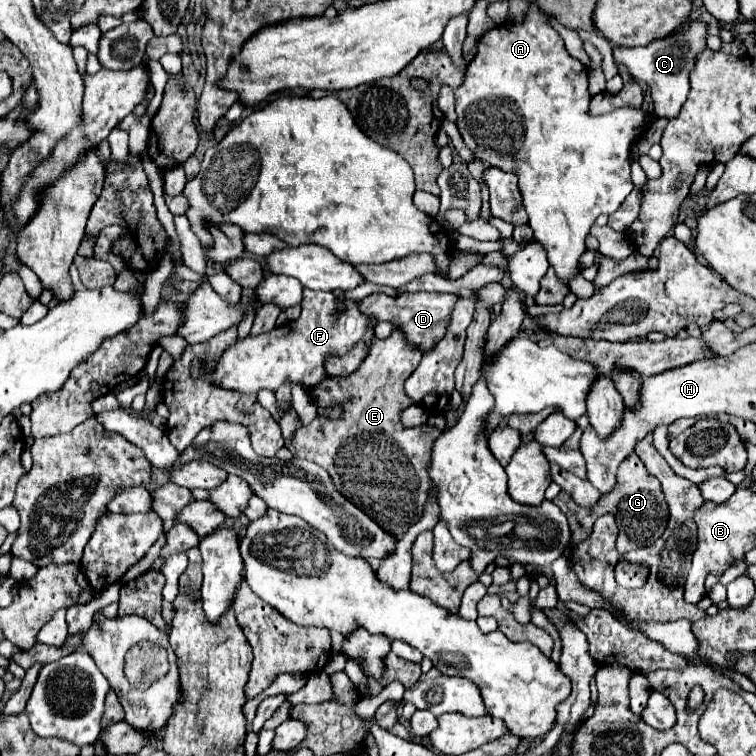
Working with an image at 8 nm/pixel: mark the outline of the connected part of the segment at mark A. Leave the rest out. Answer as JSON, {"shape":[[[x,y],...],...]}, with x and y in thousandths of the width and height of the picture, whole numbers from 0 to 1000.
{"shape":[[[697,1],[697,15],[692,20],[692,28],[687,28],[687,30],[665,30],[665,33],[652,36],[649,41],[644,41],[634,52],[631,73],[618,86],[615,104],[612,104],[610,115],[602,118],[602,144],[604,144],[604,152],[607,152],[604,168],[607,168],[610,179],[612,179],[615,192],[626,200],[626,205],[631,210],[639,210],[639,213],[649,216],[652,221],[660,221],[665,226],[687,231],[687,250],[692,255],[692,271],[694,271],[694,279],[700,284],[700,300],[705,303],[705,313],[721,327],[726,348],[734,356],[734,361],[742,369],[742,374],[753,377],[753,372],[761,369],[769,361],[766,343],[776,332],[774,316],[779,311],[782,298],[787,295],[787,290],[795,282],[808,284],[811,279],[816,279],[816,274],[827,266],[827,261],[837,250],[837,242],[835,242],[835,234],[832,234],[832,202],[835,202],[837,187],[843,187],[851,179],[851,171],[853,171],[851,155],[853,155],[853,149],[848,144],[845,147],[840,147],[840,144],[821,144],[816,149],[803,149],[803,152],[795,152],[795,155],[779,155],[776,144],[779,144],[782,123],[776,120],[776,89],[766,78],[761,78],[761,75],[755,75],[750,70],[742,46],[729,36],[726,28],[729,28],[729,20],[724,20],[708,1]]]}

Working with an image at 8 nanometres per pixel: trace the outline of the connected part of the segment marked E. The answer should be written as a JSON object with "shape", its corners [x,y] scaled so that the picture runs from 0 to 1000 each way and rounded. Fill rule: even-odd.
{"shape":[[[520,433],[515,446],[493,451],[491,467],[470,493],[451,501],[438,499],[438,504],[430,504],[411,520],[419,538],[454,536],[454,552],[438,557],[422,549],[406,565],[393,565],[388,583],[377,586],[390,604],[427,618],[454,657],[475,668],[480,679],[515,705],[522,705],[522,710],[533,710],[560,679],[570,642],[565,623],[565,615],[570,615],[570,591],[583,575],[570,562],[536,567],[528,557],[528,546],[546,533],[538,530],[533,507],[554,478],[557,462],[538,454],[530,433]]]}

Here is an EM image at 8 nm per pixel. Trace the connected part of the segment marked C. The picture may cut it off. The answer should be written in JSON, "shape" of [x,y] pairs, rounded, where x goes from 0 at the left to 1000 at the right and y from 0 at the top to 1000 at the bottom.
{"shape":[[[917,25],[911,30],[903,30],[890,44],[885,44],[877,52],[866,52],[853,62],[813,62],[811,75],[813,83],[824,83],[840,107],[853,107],[861,118],[861,128],[866,134],[866,149],[872,155],[890,157],[903,134],[909,131],[914,112],[911,112],[911,94],[917,94],[922,83],[922,73],[927,73],[935,65],[935,38],[938,30],[927,25]]]}

